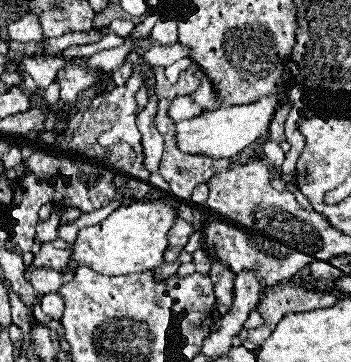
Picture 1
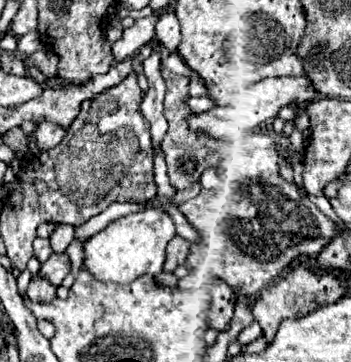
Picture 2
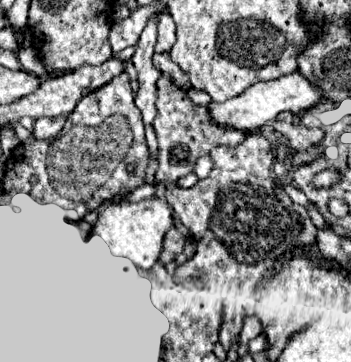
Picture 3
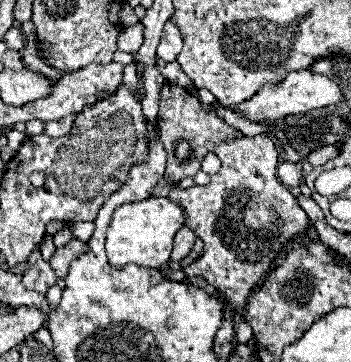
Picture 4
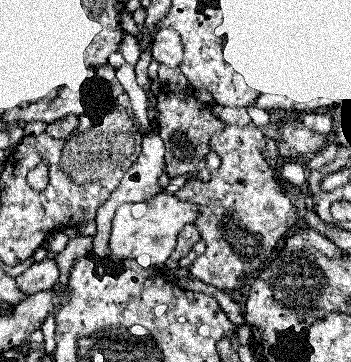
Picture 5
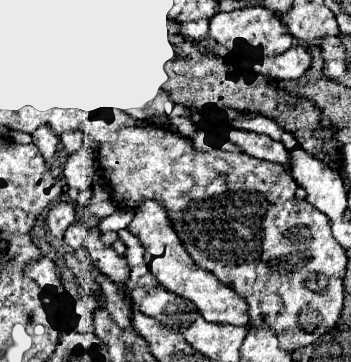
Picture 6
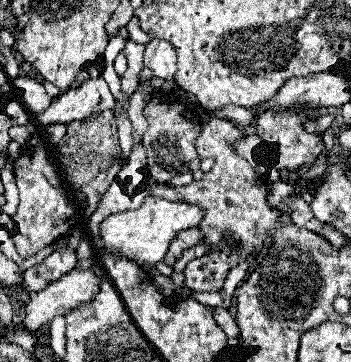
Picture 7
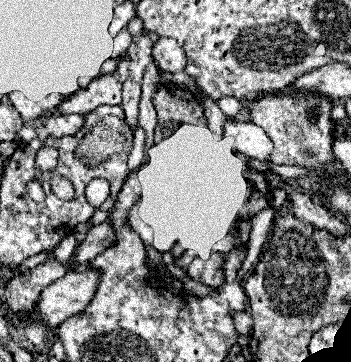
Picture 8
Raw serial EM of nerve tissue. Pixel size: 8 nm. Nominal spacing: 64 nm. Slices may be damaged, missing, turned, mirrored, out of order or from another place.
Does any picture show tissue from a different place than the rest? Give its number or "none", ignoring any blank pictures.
6

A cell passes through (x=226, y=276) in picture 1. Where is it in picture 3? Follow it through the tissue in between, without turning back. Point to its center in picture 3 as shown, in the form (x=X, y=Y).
(x=234, y=320)

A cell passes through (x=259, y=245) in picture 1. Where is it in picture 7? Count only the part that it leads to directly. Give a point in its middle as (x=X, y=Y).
(x=237, y=219)

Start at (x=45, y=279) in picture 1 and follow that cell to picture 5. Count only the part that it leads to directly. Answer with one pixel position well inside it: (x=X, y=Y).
(x=42, y=276)

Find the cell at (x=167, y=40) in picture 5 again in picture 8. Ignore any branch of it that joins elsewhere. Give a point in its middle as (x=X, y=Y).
(x=168, y=53)

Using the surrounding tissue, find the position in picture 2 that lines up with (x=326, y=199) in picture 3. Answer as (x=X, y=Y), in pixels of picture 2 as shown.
(x=332, y=195)

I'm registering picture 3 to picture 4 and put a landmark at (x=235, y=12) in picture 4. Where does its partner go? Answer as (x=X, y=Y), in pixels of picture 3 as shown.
(x=229, y=11)

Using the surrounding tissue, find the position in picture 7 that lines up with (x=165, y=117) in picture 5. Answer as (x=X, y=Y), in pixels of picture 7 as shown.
(x=152, y=126)

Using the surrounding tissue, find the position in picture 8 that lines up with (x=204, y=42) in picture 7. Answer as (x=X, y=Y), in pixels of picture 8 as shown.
(x=211, y=37)

